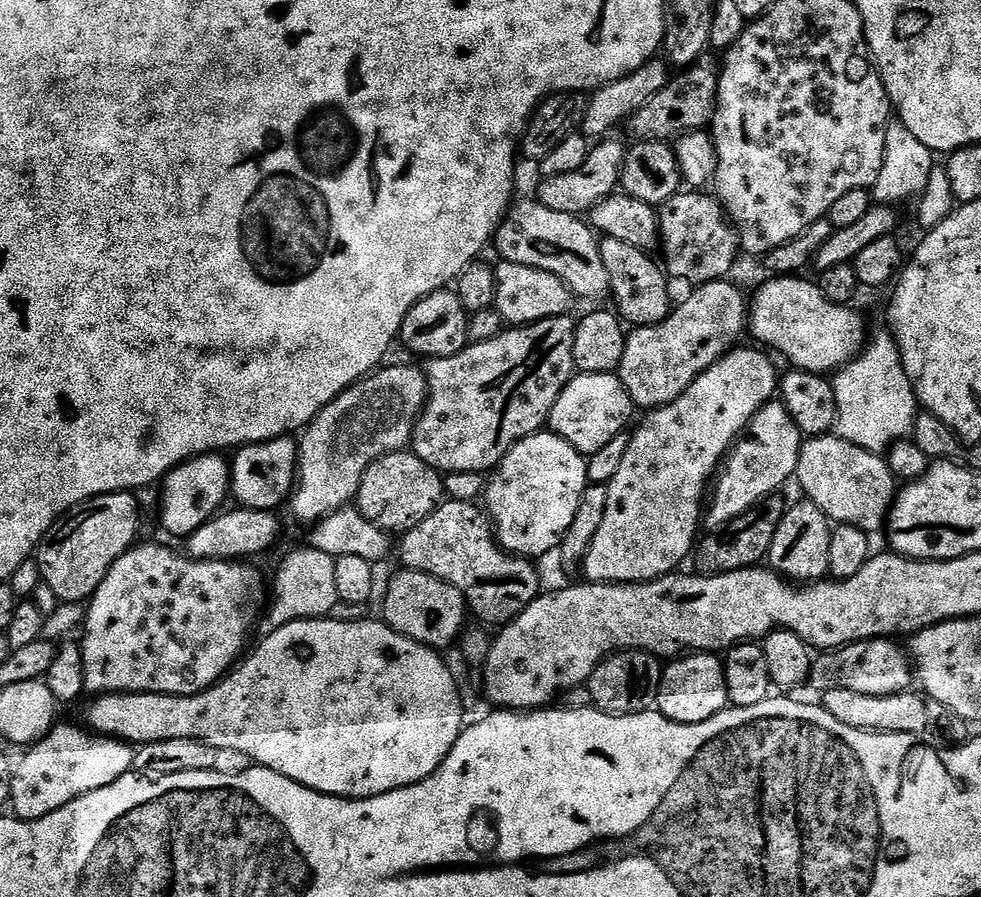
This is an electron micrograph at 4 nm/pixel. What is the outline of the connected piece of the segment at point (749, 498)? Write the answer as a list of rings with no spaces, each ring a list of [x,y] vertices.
[[[773,398],[766,406],[762,406],[762,410],[758,410],[758,414],[754,414],[746,431],[724,457],[723,465],[714,477],[714,483],[710,488],[710,499],[707,501],[706,511],[702,516],[703,527],[708,530],[725,528],[731,520],[738,518],[738,514],[746,514],[746,510],[750,510],[756,504],[761,504],[769,496],[777,495],[781,491],[780,487],[787,480],[791,481],[795,477],[801,443],[802,434],[794,422],[794,418],[790,416],[790,410],[786,410],[783,400]]]

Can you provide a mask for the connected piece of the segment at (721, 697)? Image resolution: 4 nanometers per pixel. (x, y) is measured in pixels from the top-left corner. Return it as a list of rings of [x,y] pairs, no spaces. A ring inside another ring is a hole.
[[[693,652],[681,655],[669,664],[672,665],[669,668],[667,665],[660,677],[660,693],[655,702],[655,707],[663,716],[679,724],[693,724],[694,722],[706,722],[706,718],[714,718],[714,714],[729,707],[724,660],[719,655],[711,652]]]

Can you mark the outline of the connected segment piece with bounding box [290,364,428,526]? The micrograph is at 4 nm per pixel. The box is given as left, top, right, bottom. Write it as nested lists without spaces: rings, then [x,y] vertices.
[[[396,364],[393,368],[389,366],[381,367],[379,370],[367,375],[364,379],[359,380],[357,384],[351,384],[341,396],[337,396],[327,404],[324,409],[319,412],[318,415],[312,419],[311,424],[307,428],[303,429],[302,435],[298,440],[298,447],[300,450],[300,463],[298,465],[298,483],[290,497],[290,505],[292,504],[292,512],[301,520],[302,523],[308,524],[307,526],[315,525],[316,521],[324,520],[331,512],[337,512],[339,508],[345,507],[349,502],[355,501],[358,490],[360,489],[360,483],[364,477],[364,471],[371,466],[375,460],[380,456],[385,456],[391,452],[405,451],[411,445],[412,435],[416,429],[416,423],[420,417],[421,412],[424,410],[424,404],[428,401],[428,384],[424,380],[424,373],[419,367],[407,368],[404,364]]]

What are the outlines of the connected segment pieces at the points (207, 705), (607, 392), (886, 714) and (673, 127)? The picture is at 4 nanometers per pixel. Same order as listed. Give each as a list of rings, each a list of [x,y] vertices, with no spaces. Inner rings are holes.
[[[329,618],[308,619],[292,621],[280,628],[272,628],[269,636],[253,650],[252,657],[250,652],[247,659],[239,666],[233,667],[220,683],[213,684],[204,692],[199,692],[197,696],[159,696],[153,692],[100,694],[93,699],[96,701],[88,708],[89,725],[87,724],[87,727],[93,733],[114,736],[133,746],[150,742],[166,742],[170,738],[190,738],[200,740],[214,749],[238,750],[242,754],[250,754],[253,765],[269,768],[310,790],[327,796],[341,796],[344,800],[365,800],[399,788],[408,788],[411,784],[430,778],[430,774],[434,774],[438,766],[442,766],[454,742],[458,742],[461,732],[466,727],[464,704],[460,701],[460,688],[456,685],[451,670],[444,665],[444,660],[440,657],[443,655],[437,649],[414,642],[400,632],[394,631],[393,628],[389,628],[379,619],[376,620],[371,618],[354,621],[334,621]]]
[[[581,372],[573,375],[562,394],[558,394],[558,402],[554,402],[548,415],[547,427],[566,442],[570,442],[574,450],[587,458],[598,454],[602,446],[626,431],[629,427],[627,424],[633,423],[632,412],[634,413],[632,399],[616,372]]]
[[[829,687],[822,699],[822,706],[838,722],[846,722],[846,726],[867,728],[869,732],[908,732],[914,738],[920,738],[932,732],[946,717],[946,709],[934,698],[923,691],[909,690],[890,694],[889,696],[871,696],[858,694],[858,690]]]
[[[705,54],[700,57],[699,61],[683,70],[677,71],[675,75],[669,79],[666,86],[662,86],[662,90],[658,90],[658,94],[654,94],[654,98],[650,98],[650,102],[646,102],[646,106],[642,106],[638,111],[626,122],[626,129],[633,137],[633,141],[642,140],[662,140],[665,142],[675,141],[678,136],[685,136],[687,132],[699,132],[707,129],[712,122],[712,115],[716,109],[716,95],[718,94],[718,82],[720,81],[721,65],[711,54]]]

